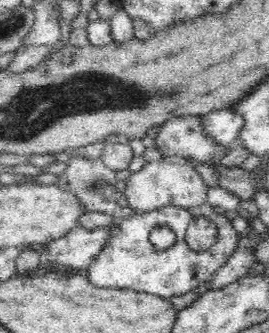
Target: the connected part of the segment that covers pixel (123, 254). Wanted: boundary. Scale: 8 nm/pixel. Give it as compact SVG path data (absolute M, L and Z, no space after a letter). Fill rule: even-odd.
M209 203L193 208L171 205L157 211L134 212L131 217L121 219L106 237L100 252L88 265L86 279L91 286L101 289L125 289L164 298L185 295L189 291L204 290L222 265L227 263L228 257L235 253L244 234L235 228L233 220L217 213ZM191 216L206 217L219 228L217 243L207 251L193 251L187 245L186 231ZM158 226L168 226L175 235L174 243L165 250L156 250L149 240L151 231Z

